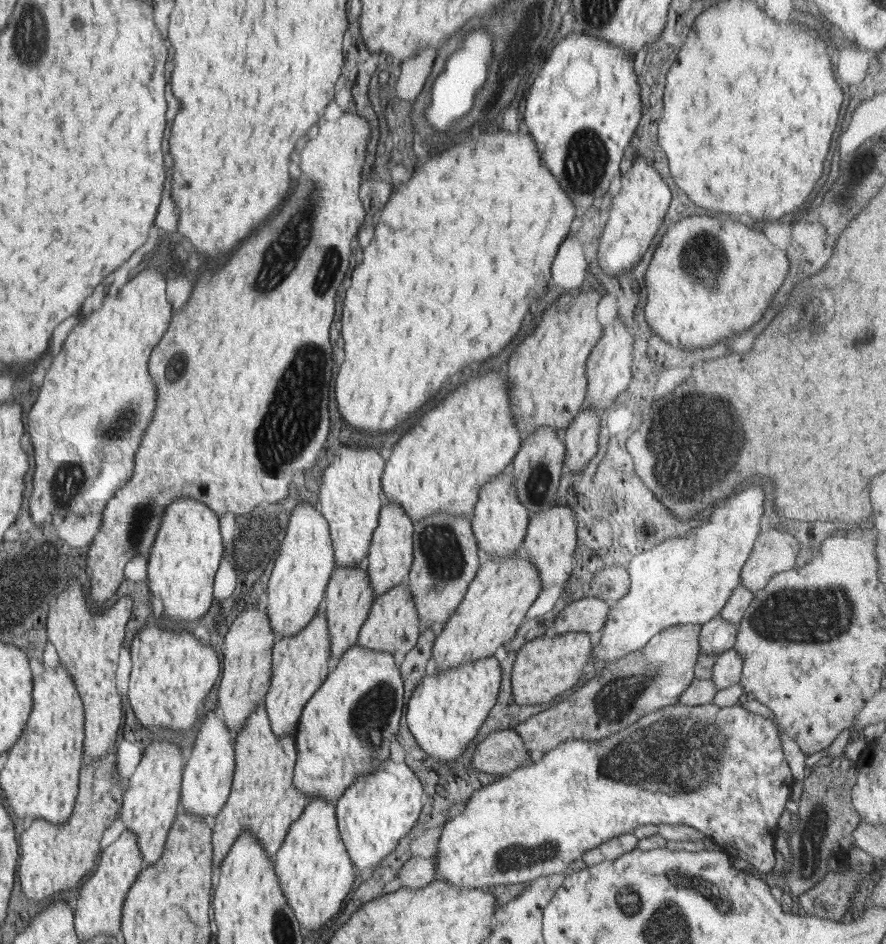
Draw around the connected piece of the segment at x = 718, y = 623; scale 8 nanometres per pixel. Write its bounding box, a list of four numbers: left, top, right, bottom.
[699,615,738,654]

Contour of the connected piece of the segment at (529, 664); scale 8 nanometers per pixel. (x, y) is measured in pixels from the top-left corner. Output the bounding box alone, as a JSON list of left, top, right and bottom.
[512,632,596,706]

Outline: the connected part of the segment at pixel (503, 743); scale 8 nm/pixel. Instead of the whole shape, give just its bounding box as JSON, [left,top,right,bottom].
[471,729,534,775]

